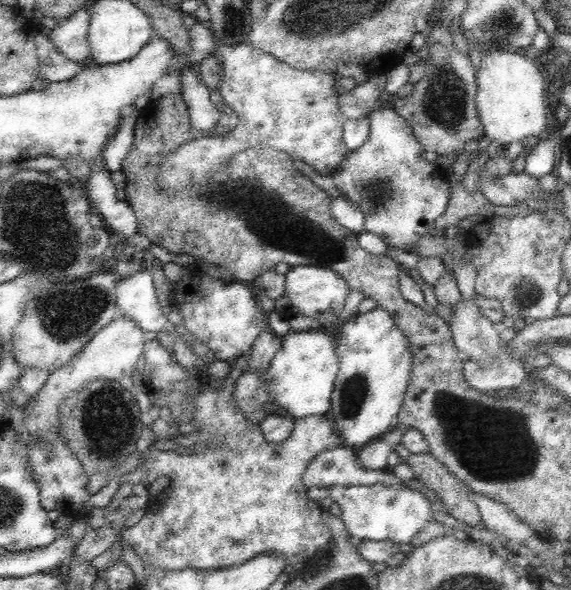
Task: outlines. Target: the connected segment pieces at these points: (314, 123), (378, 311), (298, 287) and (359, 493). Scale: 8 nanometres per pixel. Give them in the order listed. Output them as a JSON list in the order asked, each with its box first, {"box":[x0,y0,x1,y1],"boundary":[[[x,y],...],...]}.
[{"box":[151,20,351,190],"boundary":[[[196,20],[190,30],[190,39],[192,50],[178,61],[173,61],[172,66],[154,82],[151,86],[151,100],[180,92],[181,70],[186,66],[196,66],[210,54],[218,54],[223,65],[219,88],[225,104],[236,111],[238,126],[232,132],[228,131],[224,138],[218,138],[218,142],[216,137],[207,137],[203,141],[191,139],[174,154],[164,157],[159,176],[163,186],[173,190],[190,188],[194,182],[210,178],[210,174],[216,172],[220,164],[256,144],[274,146],[278,151],[306,162],[323,175],[330,175],[351,154],[343,139],[343,124],[347,118],[338,106],[340,94],[334,79],[335,72],[320,69],[296,70],[249,42],[233,47],[215,46],[211,29],[199,20]]]},{"box":[330,306,411,447],"boundary":[[[378,306],[366,313],[353,315],[333,332],[333,336],[335,352],[339,358],[339,370],[333,382],[330,408],[334,416],[334,430],[339,434],[339,438],[342,438],[342,444],[348,447],[362,446],[372,439],[382,438],[385,432],[395,426],[411,378],[411,347],[407,336],[396,325],[394,317]]]},{"box":[285,265,349,331],"boundary":[[[300,265],[291,267],[285,274],[285,296],[290,298],[290,309],[298,310],[310,318],[320,318],[319,323],[323,331],[332,331],[334,322],[342,312],[349,286],[346,281],[334,270],[328,267],[314,265]]]},{"box":[328,485,433,544],"boundary":[[[400,485],[328,487],[330,498],[340,506],[341,519],[349,536],[360,540],[389,540],[396,544],[410,543],[410,540],[433,519],[433,510],[422,492]]]}]

